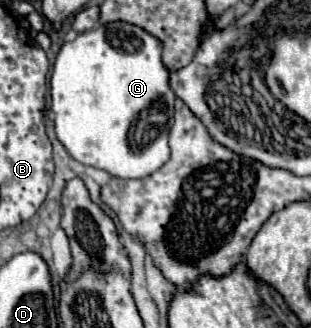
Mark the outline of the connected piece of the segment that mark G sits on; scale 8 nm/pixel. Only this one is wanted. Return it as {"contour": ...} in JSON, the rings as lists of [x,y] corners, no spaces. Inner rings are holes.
{"contour":[[[112,22],[106,24],[106,28],[96,26],[96,30],[82,32],[76,40],[60,48],[52,66],[50,108],[56,114],[56,136],[74,160],[104,170],[114,178],[136,180],[150,176],[170,158],[168,134],[176,96],[168,86],[168,70],[160,60],[160,52],[160,40],[126,22]]]}

